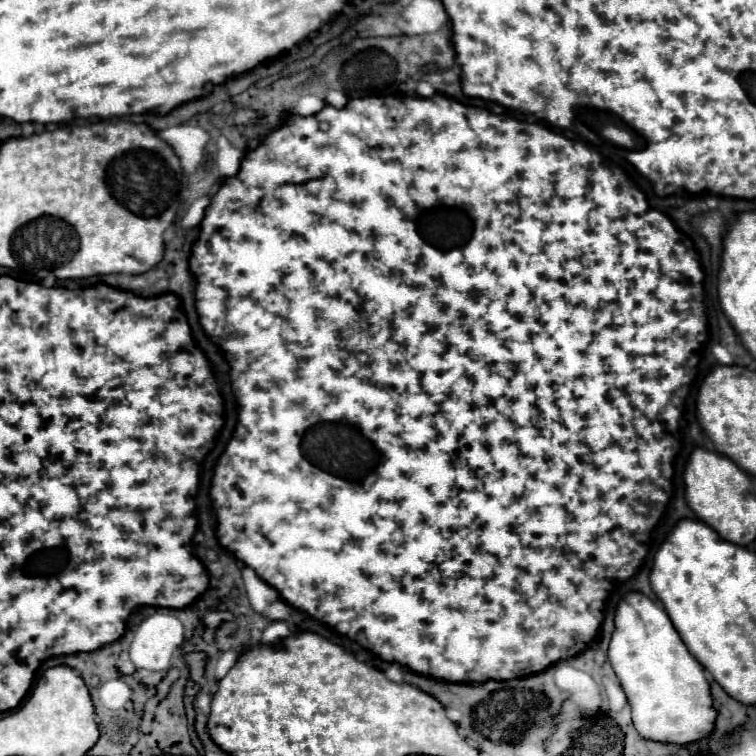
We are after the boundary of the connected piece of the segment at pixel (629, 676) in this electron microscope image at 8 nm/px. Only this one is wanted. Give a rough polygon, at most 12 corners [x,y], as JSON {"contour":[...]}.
{"contour":[[618,602],[608,660],[640,736],[712,732],[704,668],[666,610]]}

